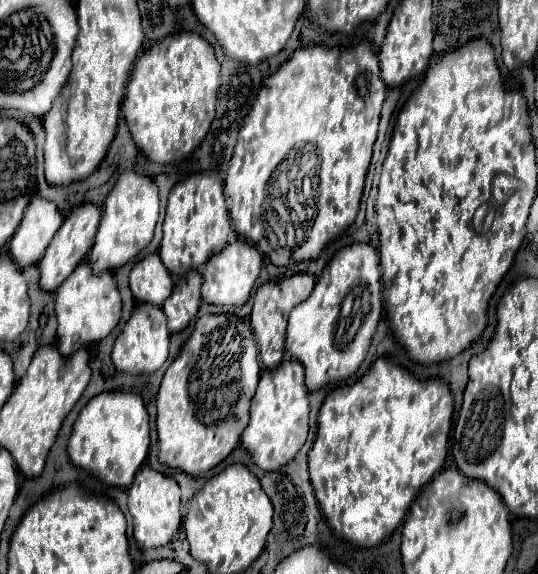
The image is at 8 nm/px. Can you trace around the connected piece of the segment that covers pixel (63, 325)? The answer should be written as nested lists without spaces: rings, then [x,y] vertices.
[[[82,261],[70,277],[56,289],[56,319],[58,319],[58,349],[72,353],[82,345],[94,345],[104,339],[120,321],[120,293],[110,271],[92,273],[88,261]]]

